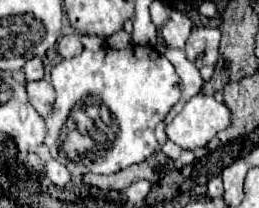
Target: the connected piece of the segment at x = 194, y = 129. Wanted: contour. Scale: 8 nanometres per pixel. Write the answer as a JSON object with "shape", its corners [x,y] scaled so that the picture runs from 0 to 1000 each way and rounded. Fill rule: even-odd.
{"shape":[[[807,457],[737,466],[707,534],[637,601],[645,659],[699,716],[792,707],[853,620],[884,601],[884,524]]]}

